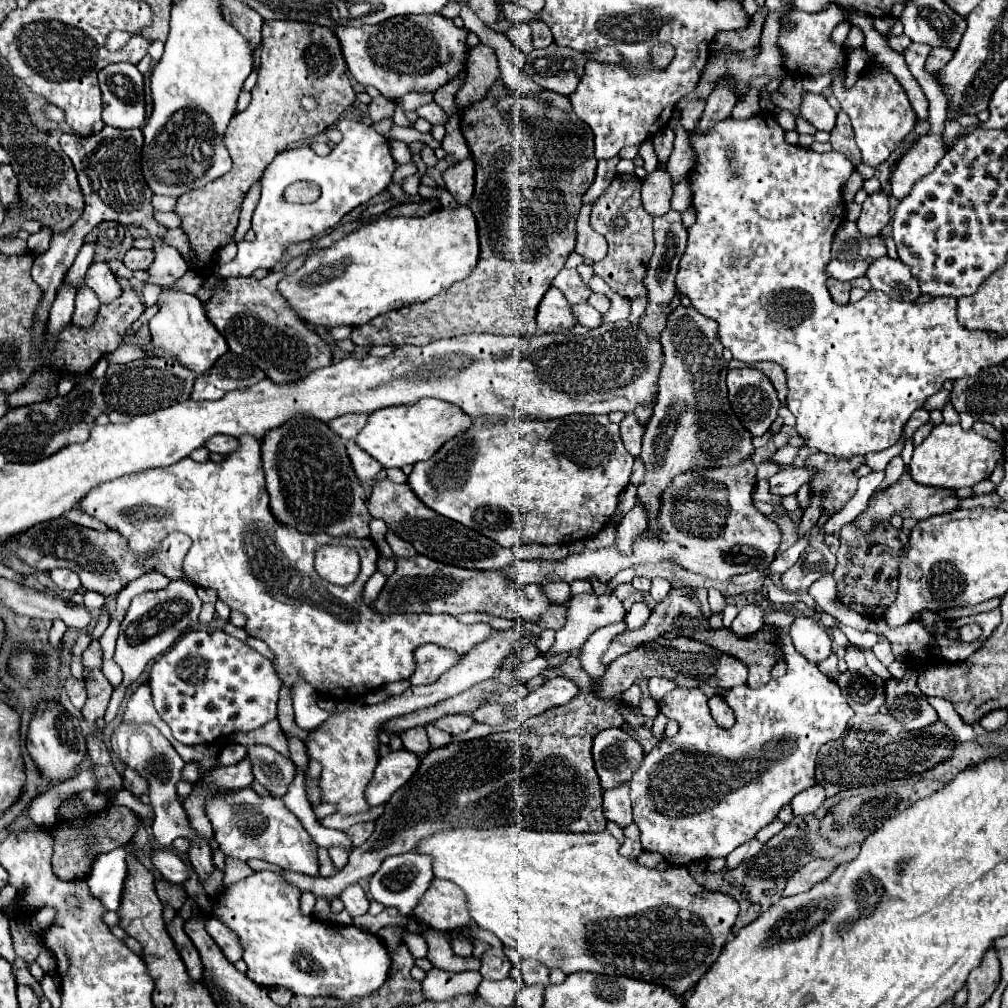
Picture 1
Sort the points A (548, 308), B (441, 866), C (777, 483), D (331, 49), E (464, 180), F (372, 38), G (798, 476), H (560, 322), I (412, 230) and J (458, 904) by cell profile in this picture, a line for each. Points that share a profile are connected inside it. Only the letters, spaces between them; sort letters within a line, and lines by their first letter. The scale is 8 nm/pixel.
A H
B
C G
D
E
F
I
J

